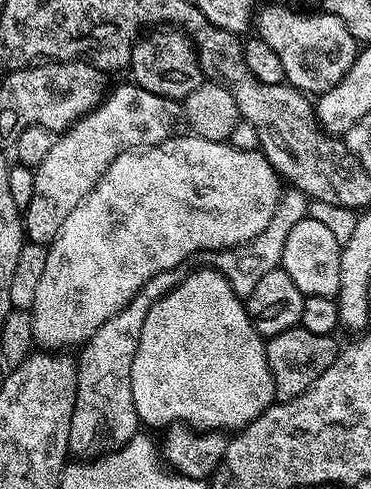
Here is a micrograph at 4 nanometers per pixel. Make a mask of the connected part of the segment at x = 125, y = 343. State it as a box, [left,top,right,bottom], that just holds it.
[70,188,308,460]

